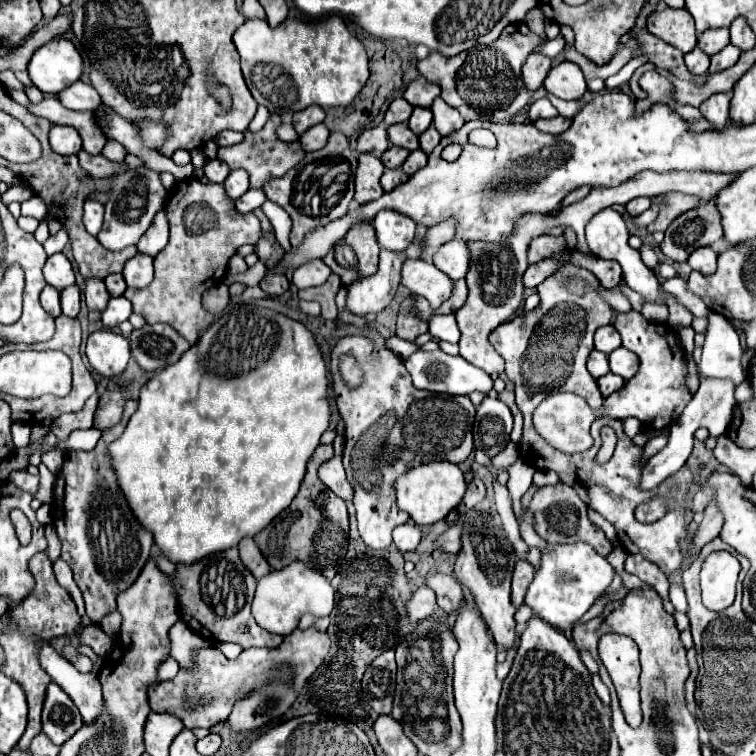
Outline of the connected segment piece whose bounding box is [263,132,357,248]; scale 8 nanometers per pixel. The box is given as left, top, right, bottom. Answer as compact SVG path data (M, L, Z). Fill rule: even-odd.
M331 132L325 148L317 152L307 152L305 158L295 164L285 176L271 178L265 182L263 192L269 200L277 202L293 220L291 246L301 246L305 236L347 214L347 206L353 200L353 176L357 168L357 156L343 132Z

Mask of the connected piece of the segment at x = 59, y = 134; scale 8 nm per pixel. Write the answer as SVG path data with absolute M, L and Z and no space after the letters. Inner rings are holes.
M53 126L49 132L51 148L57 154L77 154L81 150L81 136L71 126Z

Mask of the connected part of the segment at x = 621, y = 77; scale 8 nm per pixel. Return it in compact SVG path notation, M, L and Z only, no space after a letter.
M640 55L639 57L631 59L617 74L605 80L605 88L612 90L627 83L635 70L647 62L648 57L646 55Z

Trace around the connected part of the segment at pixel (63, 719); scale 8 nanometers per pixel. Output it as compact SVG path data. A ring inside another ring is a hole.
M51 682L43 706L43 732L53 740L53 744L61 746L81 726L83 722L73 700L55 682Z

